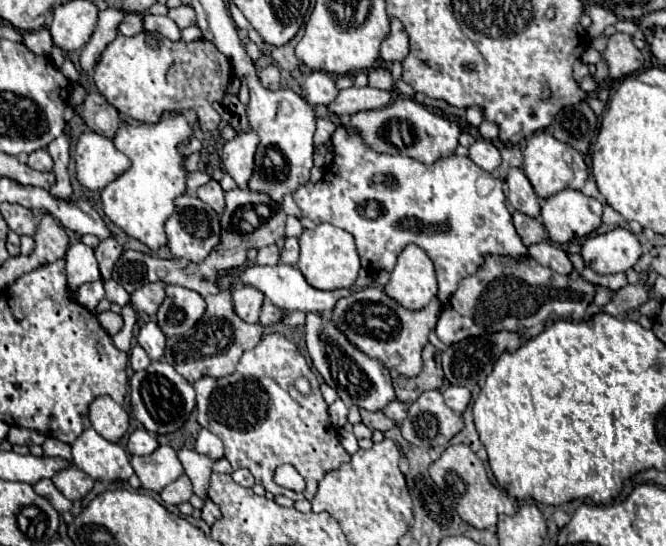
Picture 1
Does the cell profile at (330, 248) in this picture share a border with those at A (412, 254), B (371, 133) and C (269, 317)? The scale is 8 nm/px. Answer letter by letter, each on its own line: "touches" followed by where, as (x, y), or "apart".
A: apart
B: apart
C: apart

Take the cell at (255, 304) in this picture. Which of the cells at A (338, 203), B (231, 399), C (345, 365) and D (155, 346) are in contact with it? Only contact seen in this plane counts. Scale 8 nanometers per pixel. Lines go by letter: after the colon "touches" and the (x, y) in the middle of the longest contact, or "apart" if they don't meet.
A: apart
B: apart
C: apart
D: apart

